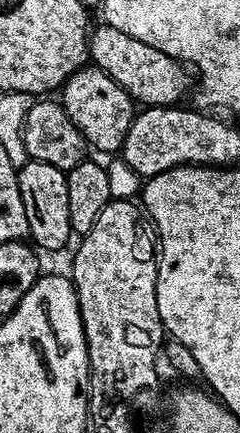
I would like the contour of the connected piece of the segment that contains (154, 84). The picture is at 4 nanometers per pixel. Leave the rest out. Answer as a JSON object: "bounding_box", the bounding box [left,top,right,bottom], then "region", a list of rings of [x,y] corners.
{"bounding_box":[88,23,188,107],"region":[[[97,23],[88,37],[89,60],[126,89],[133,101],[144,107],[170,107],[183,100],[180,98],[188,91],[188,75],[181,60],[162,53],[162,49],[154,49],[154,45],[146,45],[146,41],[138,41],[138,37],[130,37],[130,33],[122,33],[122,29],[114,29],[109,23]]]}

